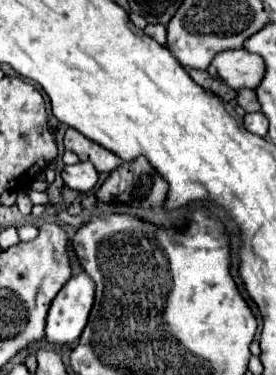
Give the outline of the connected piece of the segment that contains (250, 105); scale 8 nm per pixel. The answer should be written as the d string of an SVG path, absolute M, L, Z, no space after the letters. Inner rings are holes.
M246 88L238 90L236 102L238 102L238 106L244 108L246 112L258 112L258 110L260 110L260 104L258 104L258 100L256 100L254 90L246 90Z

